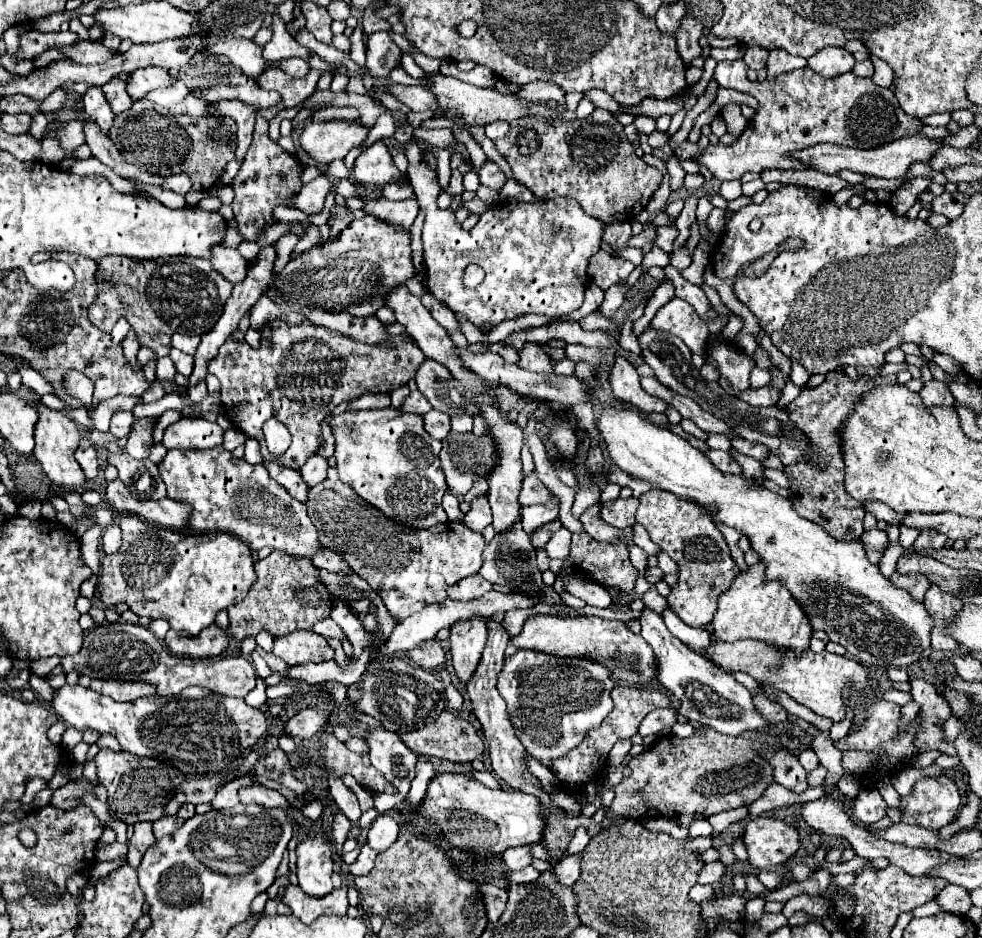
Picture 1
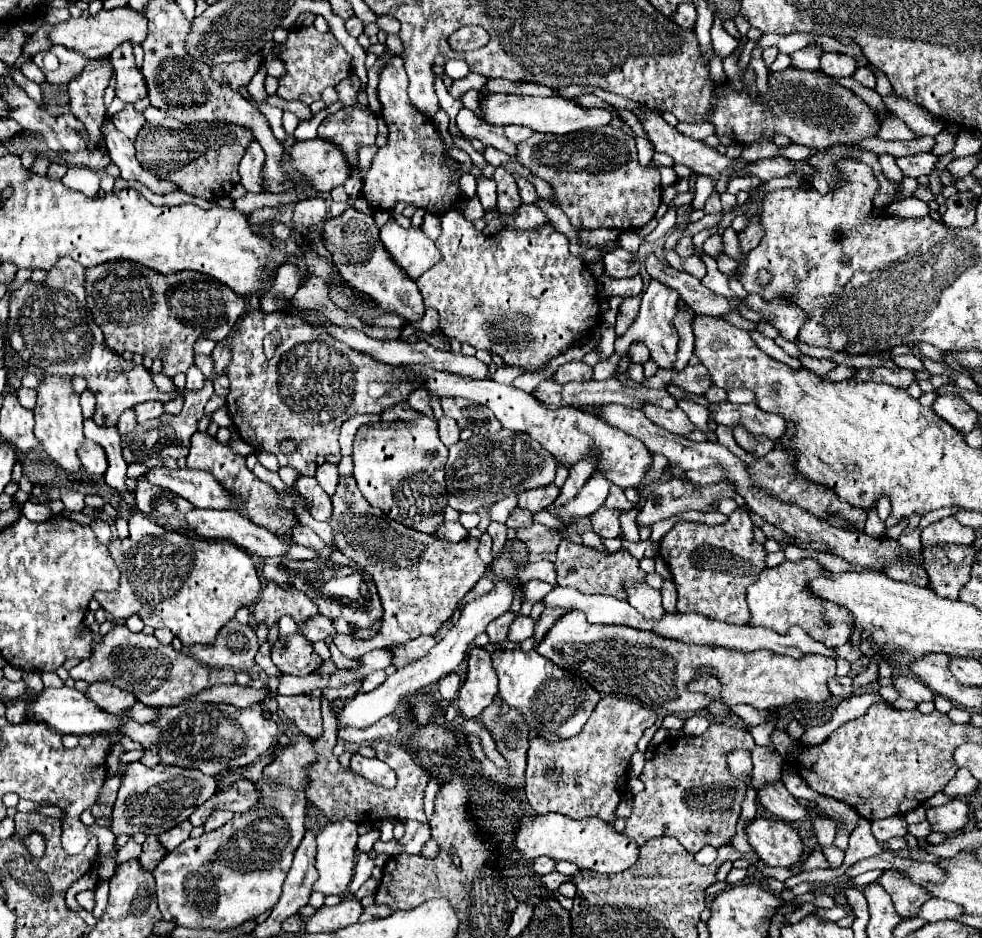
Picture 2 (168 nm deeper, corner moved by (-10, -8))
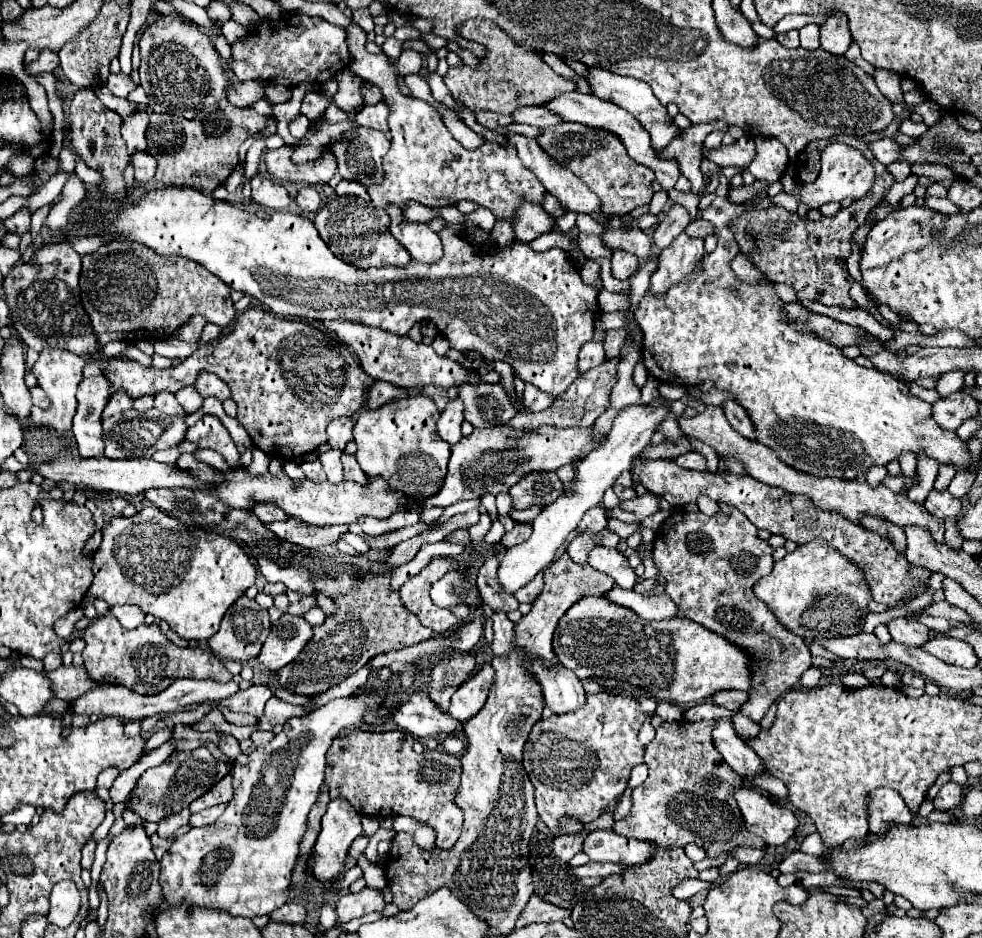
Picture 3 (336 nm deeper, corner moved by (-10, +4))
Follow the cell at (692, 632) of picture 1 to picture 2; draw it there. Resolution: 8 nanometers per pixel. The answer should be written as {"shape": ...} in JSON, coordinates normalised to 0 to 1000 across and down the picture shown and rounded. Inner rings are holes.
{"shape":[[[676,617],[672,630],[674,630],[674,645],[676,645],[676,649],[688,654],[689,630],[686,628],[686,622],[682,617]]]}

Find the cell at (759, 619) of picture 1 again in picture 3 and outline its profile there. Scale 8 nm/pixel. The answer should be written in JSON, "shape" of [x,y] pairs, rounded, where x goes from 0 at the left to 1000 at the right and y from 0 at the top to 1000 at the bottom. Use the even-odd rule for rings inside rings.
{"shape":[[[835,575],[815,581],[809,590],[790,598],[786,611],[768,624],[768,634],[782,645],[798,668],[815,679],[872,677],[888,639],[880,611]]]}

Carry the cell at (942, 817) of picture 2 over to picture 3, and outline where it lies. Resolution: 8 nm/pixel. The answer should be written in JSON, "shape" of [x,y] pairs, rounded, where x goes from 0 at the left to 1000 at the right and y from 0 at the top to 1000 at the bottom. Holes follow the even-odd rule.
{"shape":[[[965,833],[957,843],[955,848],[951,850],[951,862],[953,865],[969,865],[974,862],[976,858],[980,856],[980,839]]]}

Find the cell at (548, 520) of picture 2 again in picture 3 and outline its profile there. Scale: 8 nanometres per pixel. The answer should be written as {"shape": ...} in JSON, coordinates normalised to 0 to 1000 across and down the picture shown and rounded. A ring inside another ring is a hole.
{"shape":[[[542,539],[536,544],[524,544],[521,543],[519,545],[519,551],[523,555],[530,555],[530,557],[542,557],[543,553],[551,546],[550,539]]]}

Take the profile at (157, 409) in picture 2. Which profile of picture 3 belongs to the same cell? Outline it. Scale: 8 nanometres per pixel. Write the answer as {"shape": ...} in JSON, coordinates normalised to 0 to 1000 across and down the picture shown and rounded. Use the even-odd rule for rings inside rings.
{"shape":[[[165,417],[157,423],[157,434],[171,440],[171,442],[189,442],[189,438],[179,430],[177,421],[171,419],[171,417]]]}

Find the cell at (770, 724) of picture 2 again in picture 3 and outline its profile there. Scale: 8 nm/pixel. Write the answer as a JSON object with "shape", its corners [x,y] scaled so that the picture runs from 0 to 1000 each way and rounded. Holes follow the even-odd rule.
{"shape":[[[743,541],[741,549],[731,545],[725,551],[715,545],[684,547],[666,575],[666,598],[678,617],[676,630],[690,643],[695,658],[703,658],[768,700],[768,735],[754,756],[768,771],[774,771],[784,752],[796,739],[802,739],[827,709],[817,681],[798,671],[766,632],[766,624],[786,609],[786,590],[784,579],[772,572],[772,562],[749,541]]]}

